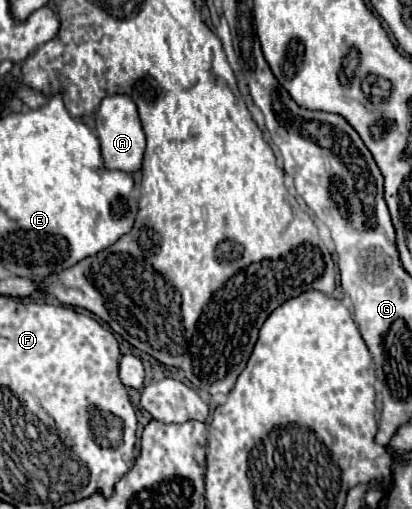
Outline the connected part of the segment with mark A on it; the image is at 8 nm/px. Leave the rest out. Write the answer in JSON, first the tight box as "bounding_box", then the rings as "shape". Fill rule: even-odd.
{"bounding_box":[97,95,145,173],"shape":[[[111,95],[105,97],[97,111],[97,135],[101,141],[101,157],[107,169],[121,169],[133,173],[141,169],[143,151],[145,151],[145,133],[137,115],[137,107],[129,95]]]}

